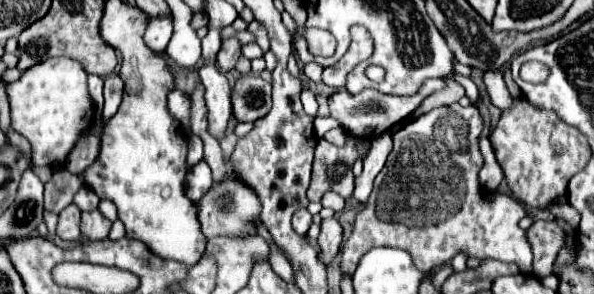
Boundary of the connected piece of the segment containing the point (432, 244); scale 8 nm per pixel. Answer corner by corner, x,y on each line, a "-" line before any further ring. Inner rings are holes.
452,103
452,105
446,105
446,107
436,107
436,109
432,109
430,113
424,113
424,115
420,115
418,119
408,121
408,123
394,135
394,149
392,149
392,153
388,155
388,161
386,161
384,169
378,173
378,177
376,177
376,181
374,181
374,191
372,191
372,195
370,195
370,199
368,199
364,211
358,213
358,217
356,217
354,231
352,231
350,239
348,239
348,241
344,243
344,247
342,247
342,263
340,263
342,273
350,273
350,275
352,275
352,273
356,271
356,265
358,265
358,261
362,259
362,255
368,253
372,247
396,247
396,249
402,249
402,251
410,253
414,265
416,265
418,271
422,271
422,273
428,273
428,271
432,271
434,267
452,261
458,253
466,253
468,257
476,257
476,259
510,261
510,263
516,263
516,265
520,267
522,273
526,273
526,275
532,273
532,253
530,253
530,245
528,245
528,241
526,241
526,233
518,227
518,221
526,215
524,205
520,205
516,199
506,197
506,195
496,195
492,201
484,201
482,187
480,187
480,183
478,183
478,171
480,171
480,167
484,165
484,159
482,159
480,149
478,149
478,137
480,137
480,133
482,133
482,115
480,115
480,111
478,111
474,105
462,107
462,105
458,105
458,103

